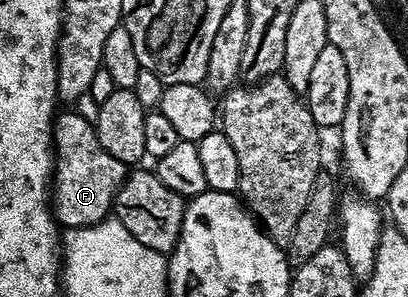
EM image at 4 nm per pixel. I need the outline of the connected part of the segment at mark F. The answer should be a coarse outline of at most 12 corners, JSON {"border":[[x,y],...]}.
{"border":[[53,119],[49,201],[60,227],[104,222],[129,173],[95,123]]}

